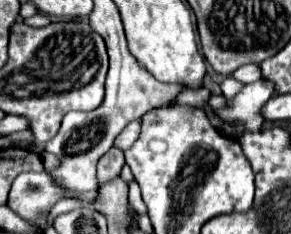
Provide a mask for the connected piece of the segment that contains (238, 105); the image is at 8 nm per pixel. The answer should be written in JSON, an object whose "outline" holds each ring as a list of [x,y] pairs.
{"outline":[[[266,79],[246,85],[234,99],[228,99],[228,109],[218,109],[216,113],[224,121],[238,121],[244,123],[248,131],[262,131],[262,117],[260,107],[272,97],[274,85]]]}

